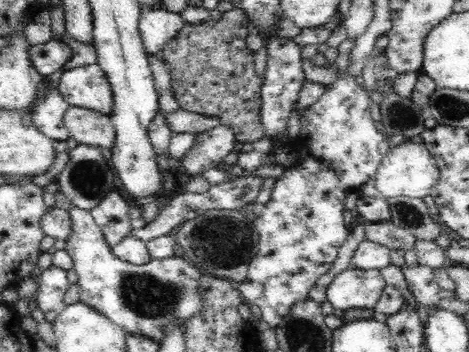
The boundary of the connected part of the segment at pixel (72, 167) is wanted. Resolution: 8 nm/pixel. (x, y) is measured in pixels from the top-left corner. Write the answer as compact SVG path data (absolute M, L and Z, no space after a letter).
M82 143L77 145L74 150L69 151L70 160L58 175L57 182L73 206L90 211L116 186L117 174L106 151Z

